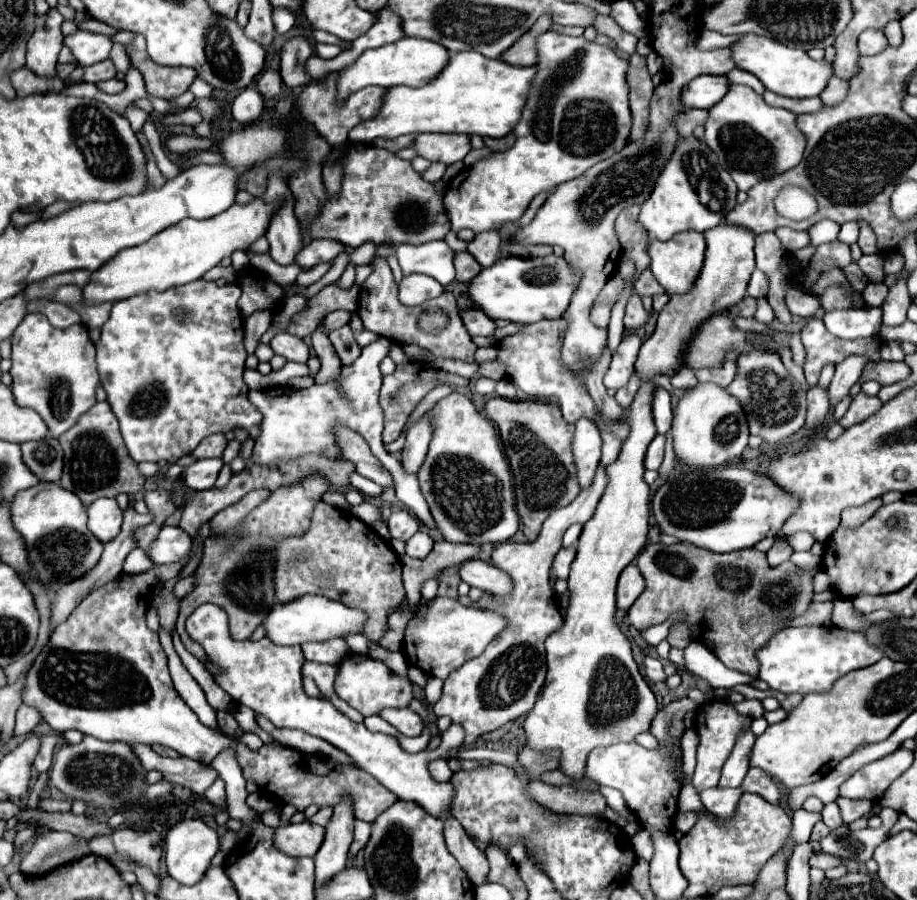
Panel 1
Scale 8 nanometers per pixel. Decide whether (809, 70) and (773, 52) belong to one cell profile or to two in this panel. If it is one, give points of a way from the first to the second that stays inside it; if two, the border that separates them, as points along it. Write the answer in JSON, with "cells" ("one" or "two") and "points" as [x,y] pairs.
{"cells":"one","points":[[791,67]]}

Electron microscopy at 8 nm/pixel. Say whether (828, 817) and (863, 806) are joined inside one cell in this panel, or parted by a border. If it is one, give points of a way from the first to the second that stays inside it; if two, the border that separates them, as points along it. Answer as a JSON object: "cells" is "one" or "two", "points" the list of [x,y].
{"cells":"two","points":[[836,802],[839,806],[844,824]]}

